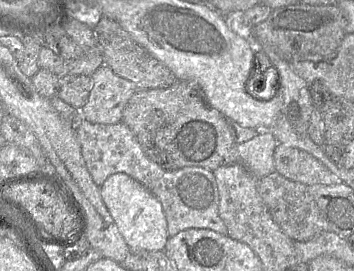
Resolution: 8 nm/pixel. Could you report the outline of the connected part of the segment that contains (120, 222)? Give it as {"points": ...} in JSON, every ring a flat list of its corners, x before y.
{"points":[[125,173,110,175,100,186,101,198,131,251,163,251,169,238,162,204,145,186]]}

